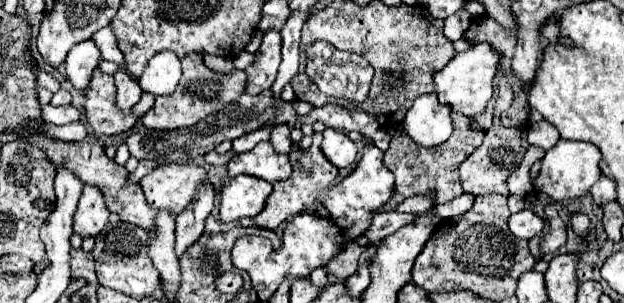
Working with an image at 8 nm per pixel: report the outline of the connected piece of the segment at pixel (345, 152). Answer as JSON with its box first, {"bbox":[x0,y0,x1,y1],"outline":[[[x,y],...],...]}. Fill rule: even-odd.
{"bbox":[322,128,358,168],"outline":[[[326,128],[322,140],[322,152],[338,168],[352,168],[358,162],[358,146],[346,134]]]}

